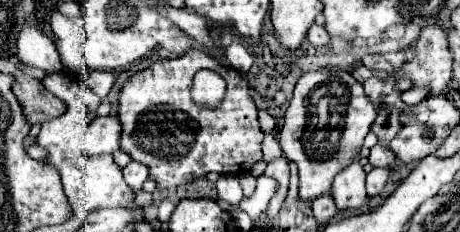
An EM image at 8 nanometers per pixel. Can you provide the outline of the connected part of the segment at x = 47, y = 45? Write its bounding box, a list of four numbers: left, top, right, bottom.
[18,26,62,72]

